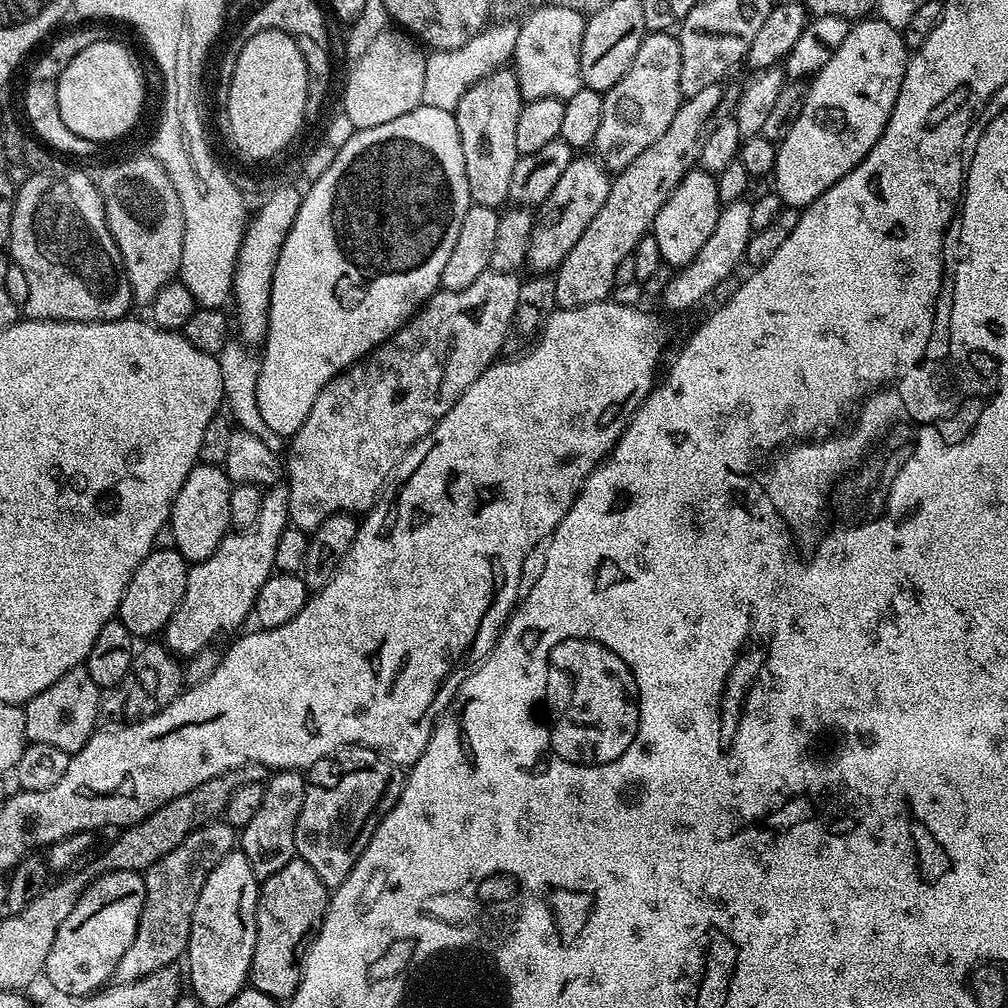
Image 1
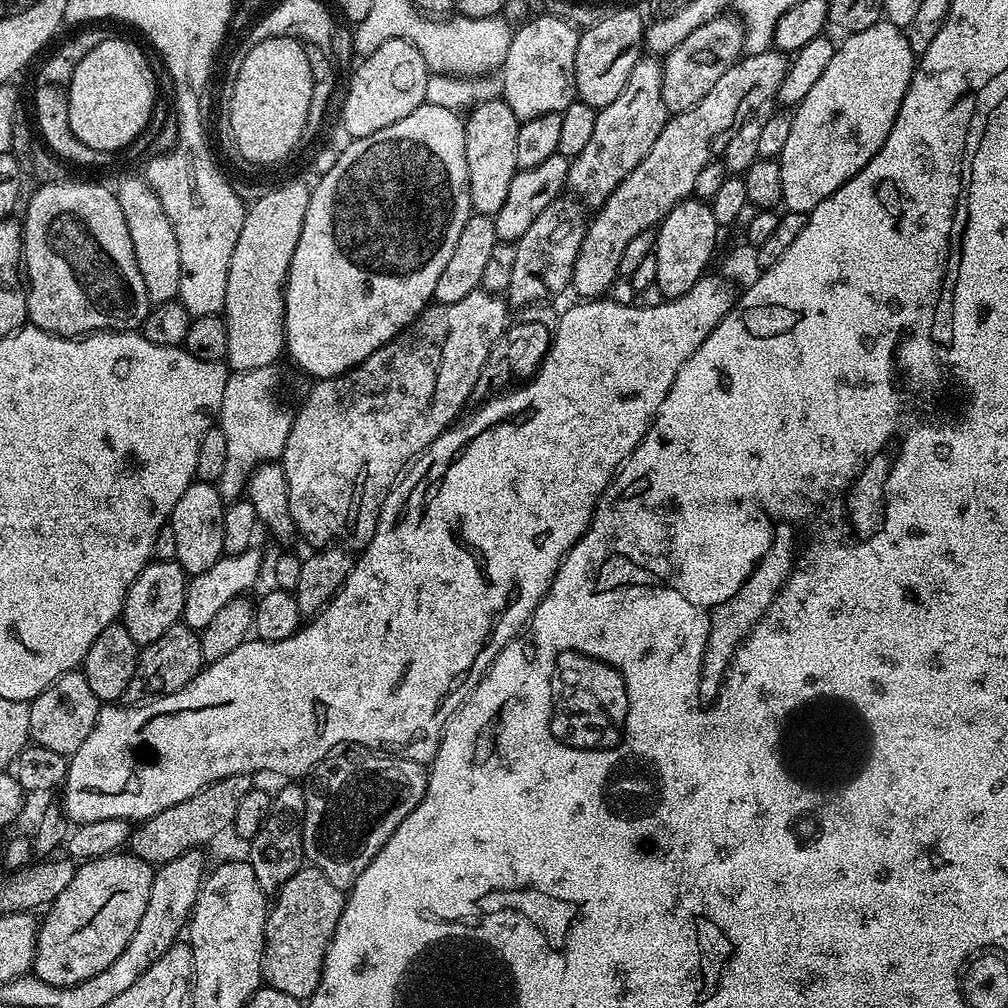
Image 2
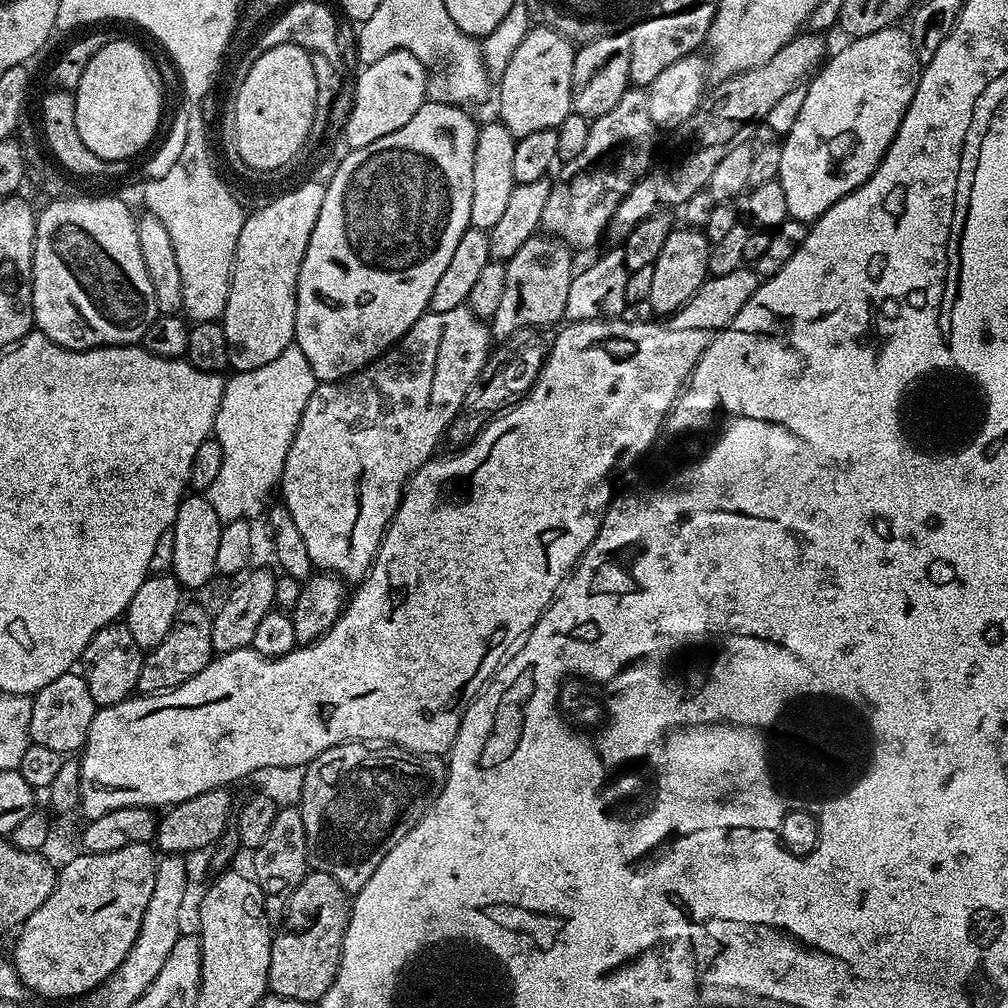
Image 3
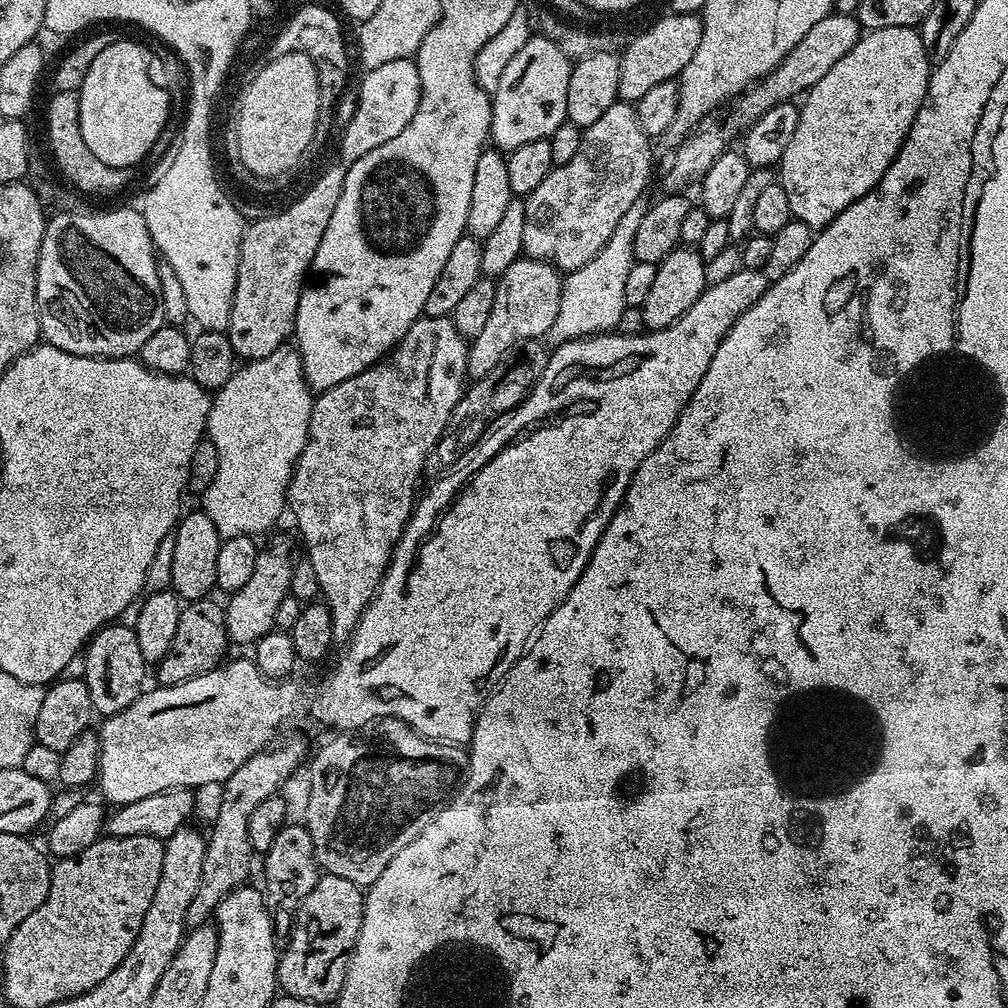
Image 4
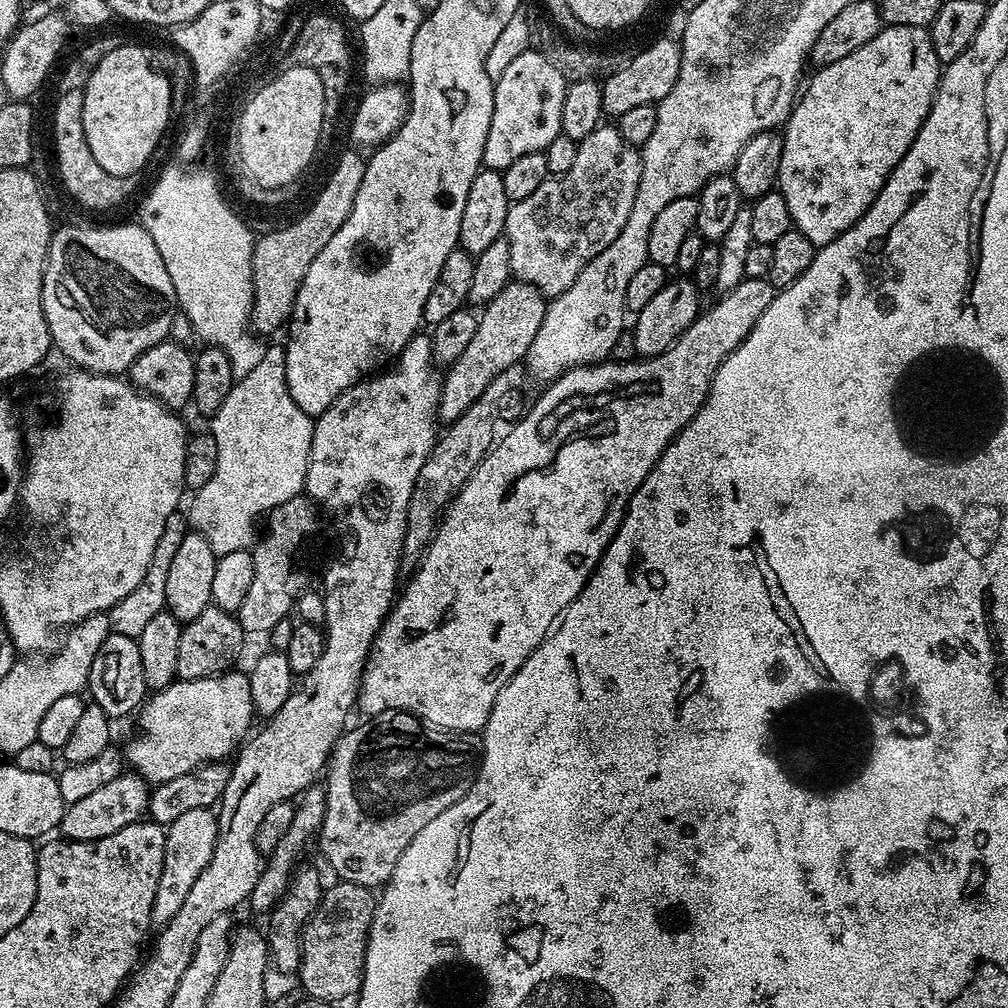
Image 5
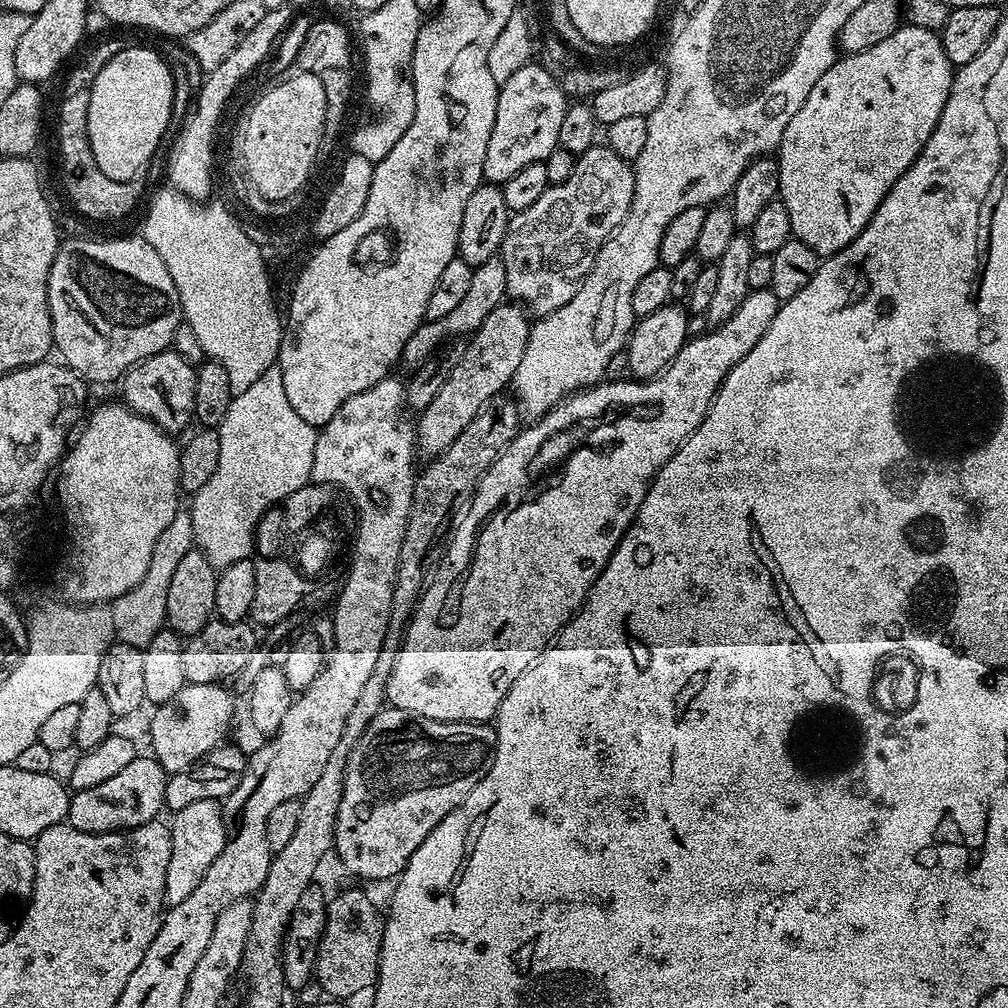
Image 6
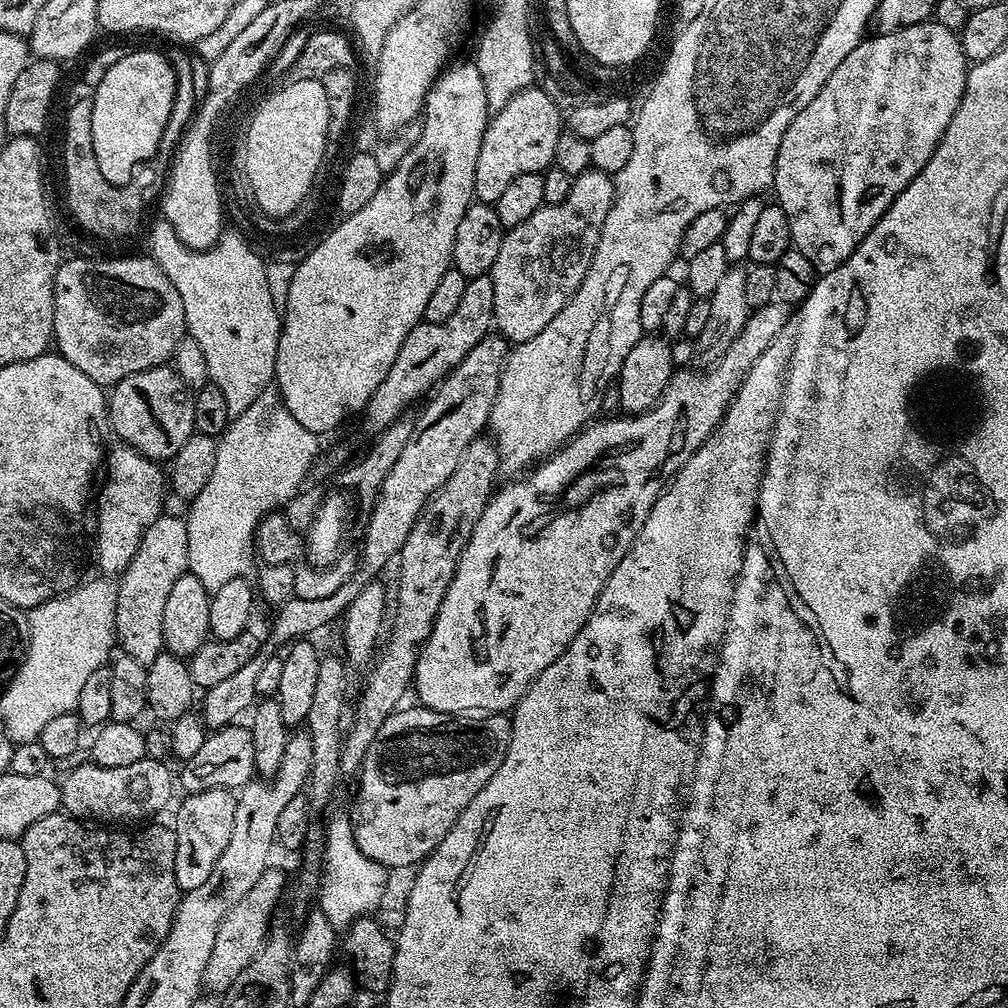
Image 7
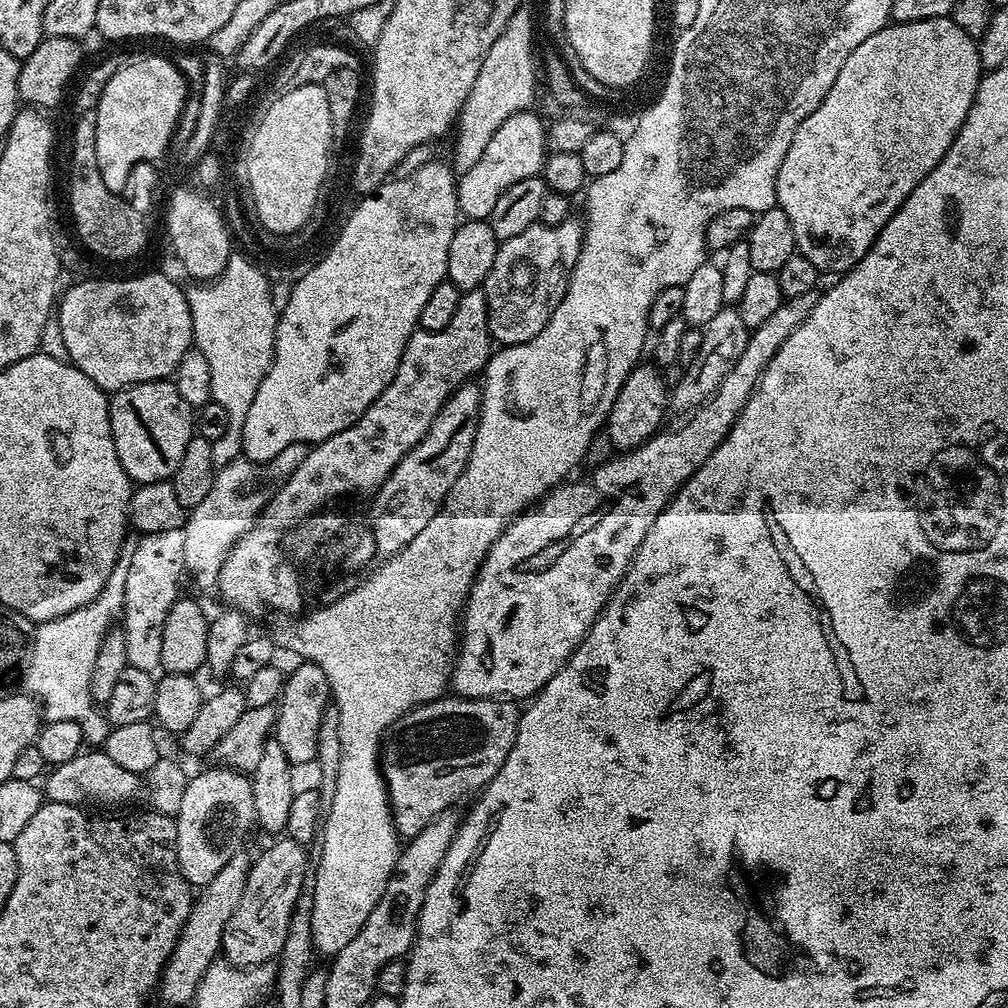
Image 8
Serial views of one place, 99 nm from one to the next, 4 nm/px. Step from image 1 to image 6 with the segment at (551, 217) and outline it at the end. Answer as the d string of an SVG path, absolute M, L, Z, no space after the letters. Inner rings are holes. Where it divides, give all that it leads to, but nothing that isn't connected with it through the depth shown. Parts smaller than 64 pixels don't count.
M515 302L502 303L486 314L486 322L471 333L469 340L472 341L465 346L460 361L448 368L446 382L442 382L442 390L434 394L434 402L419 413L420 424L418 420L415 430L423 455L425 452L426 457L435 458L447 450L450 442L470 426L480 407L491 396L501 395L513 383L518 362L522 362L522 354L526 354L529 327L529 313Z

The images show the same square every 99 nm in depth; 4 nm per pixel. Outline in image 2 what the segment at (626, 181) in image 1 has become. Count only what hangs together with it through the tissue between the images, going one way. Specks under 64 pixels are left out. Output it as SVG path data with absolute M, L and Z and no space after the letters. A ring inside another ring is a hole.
M779 50L741 55L740 59L730 66L730 70L726 70L726 74L722 74L722 78L714 82L710 94L706 94L706 98L702 98L698 106L669 115L668 121L662 126L662 134L658 134L654 146L650 146L650 154L646 154L646 158L642 158L642 162L638 162L638 166L634 166L634 170L630 170L630 174L626 174L626 178L622 178L622 182L614 186L614 194L606 198L603 206L595 209L593 216L596 217L587 221L570 285L571 291L574 290L580 295L577 297L598 298L611 289L618 279L622 250L626 250L630 238L655 229L674 205L681 204L684 199L693 195L694 182L698 182L699 172L723 153L730 138L734 138L738 129L756 114L767 100L771 101L775 97L778 86L782 86L782 78L786 78L788 62L789 57Z

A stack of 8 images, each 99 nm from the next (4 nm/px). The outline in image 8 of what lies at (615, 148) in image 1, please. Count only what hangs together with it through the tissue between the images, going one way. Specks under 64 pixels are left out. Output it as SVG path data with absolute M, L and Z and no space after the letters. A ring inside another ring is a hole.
M576 218L558 222L558 226L537 222L522 230L522 234L514 234L514 238L500 241L498 254L494 254L494 266L490 266L490 274L486 274L482 285L488 307L488 329L497 345L518 346L522 342L530 342L530 338L537 336L546 322L550 322L558 302L562 302L566 294L568 279L574 270L574 262L578 262L580 257L583 241L584 224Z

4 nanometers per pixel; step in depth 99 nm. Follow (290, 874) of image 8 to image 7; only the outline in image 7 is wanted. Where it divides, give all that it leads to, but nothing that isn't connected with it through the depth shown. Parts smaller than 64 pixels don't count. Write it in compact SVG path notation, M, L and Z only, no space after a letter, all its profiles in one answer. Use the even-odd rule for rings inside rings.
M270 866L254 882L253 888L232 907L230 914L222 918L222 926L218 926L218 935L214 938L214 951L210 954L210 962L206 962L206 974L204 975L204 988L210 990L213 988L216 994L222 994L250 966L254 954L264 948L264 941L268 938L268 933L273 927L272 915L276 912L276 907L280 904L280 899L284 896L284 876L276 869L276 866Z

